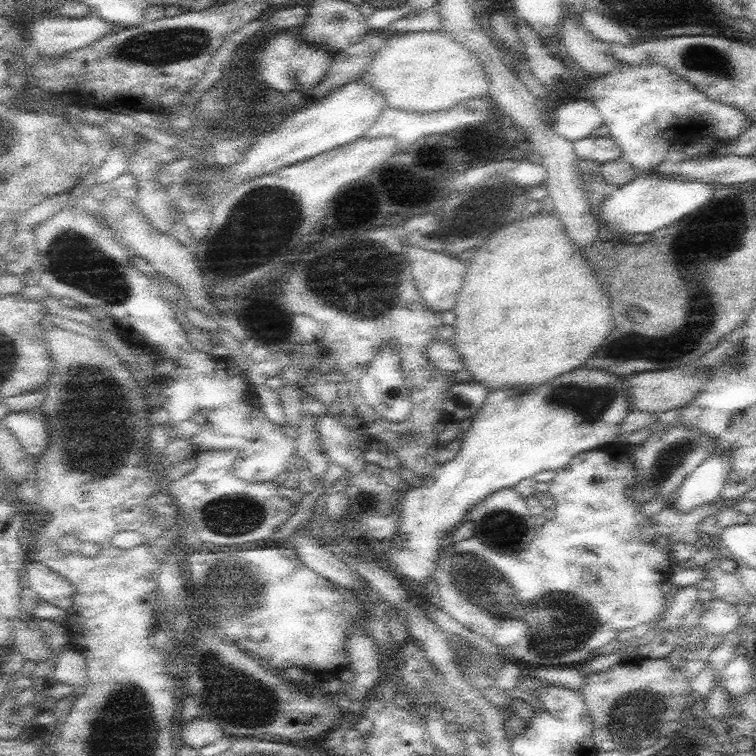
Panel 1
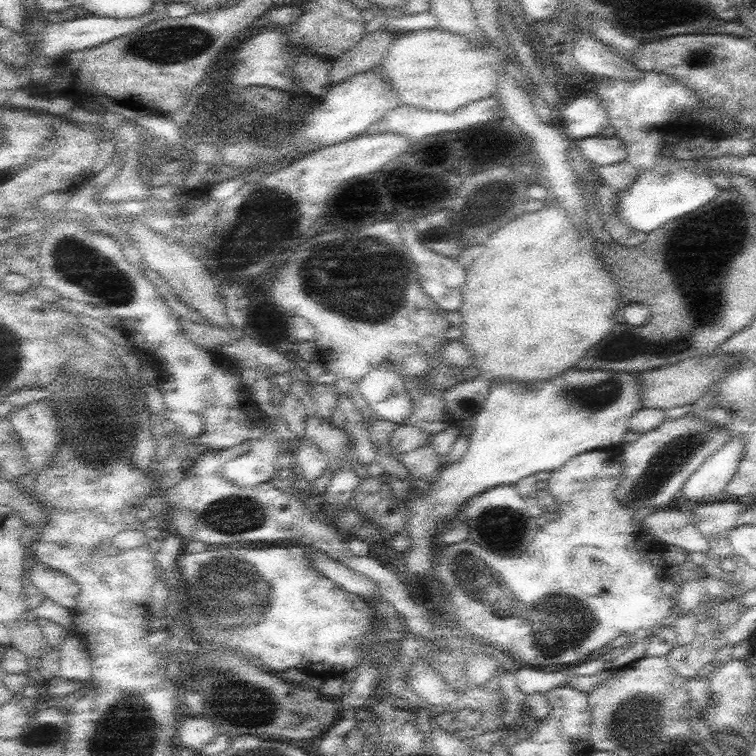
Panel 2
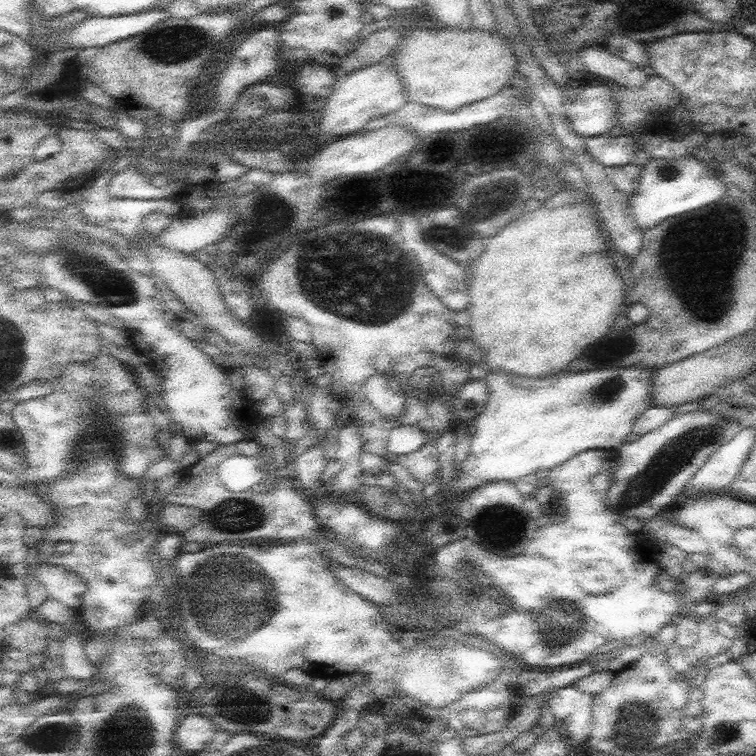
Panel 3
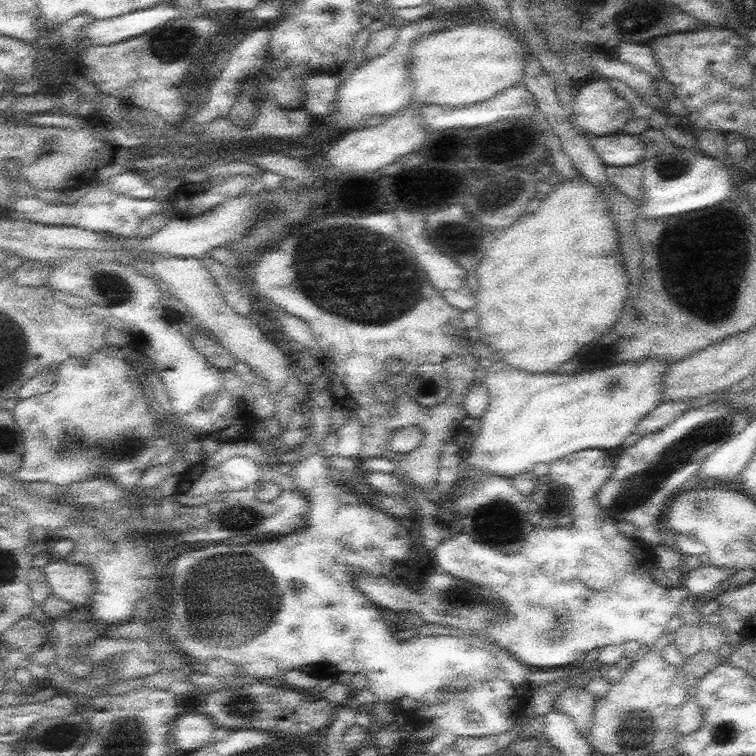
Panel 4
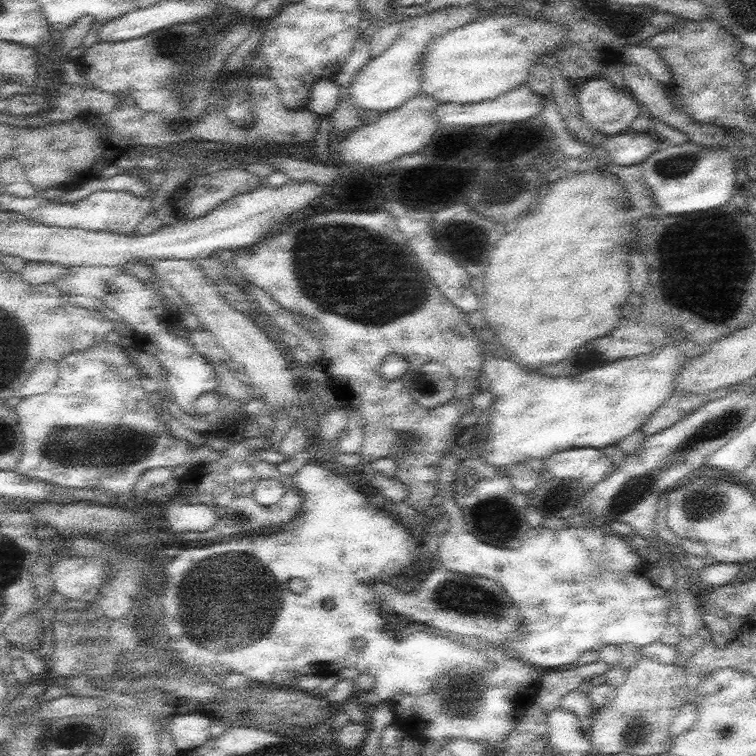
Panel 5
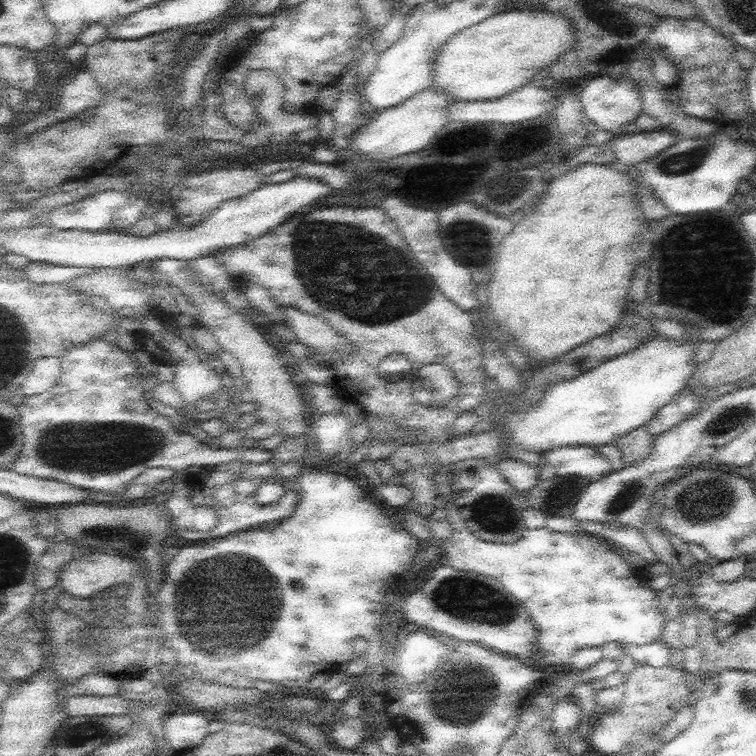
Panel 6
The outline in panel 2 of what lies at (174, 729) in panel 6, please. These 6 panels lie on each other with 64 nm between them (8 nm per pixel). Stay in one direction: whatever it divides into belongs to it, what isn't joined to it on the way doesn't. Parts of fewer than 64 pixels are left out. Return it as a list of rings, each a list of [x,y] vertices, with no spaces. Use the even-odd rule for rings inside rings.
[[[190,718],[180,723],[176,737],[180,747],[188,747],[200,752],[220,734],[214,722],[205,721],[204,718]]]

